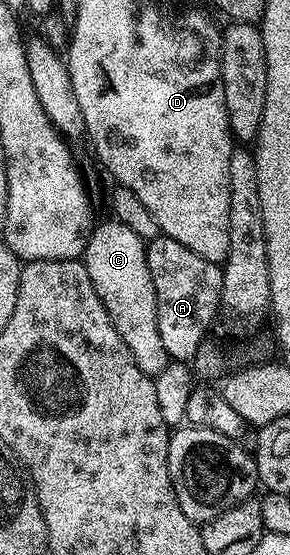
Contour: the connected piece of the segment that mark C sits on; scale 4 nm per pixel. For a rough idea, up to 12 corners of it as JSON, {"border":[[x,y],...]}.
{"border":[[98,221],[83,255],[115,332],[145,374],[171,359],[159,336],[147,242]]}

